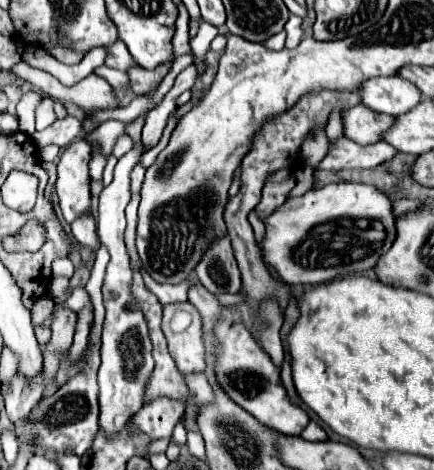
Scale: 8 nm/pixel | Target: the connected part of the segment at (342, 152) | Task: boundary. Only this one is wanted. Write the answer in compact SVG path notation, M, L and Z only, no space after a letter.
M342 136L328 150L326 158L320 162L322 170L346 170L346 168L374 168L396 156L396 148L380 140L370 146L360 146L354 140Z

